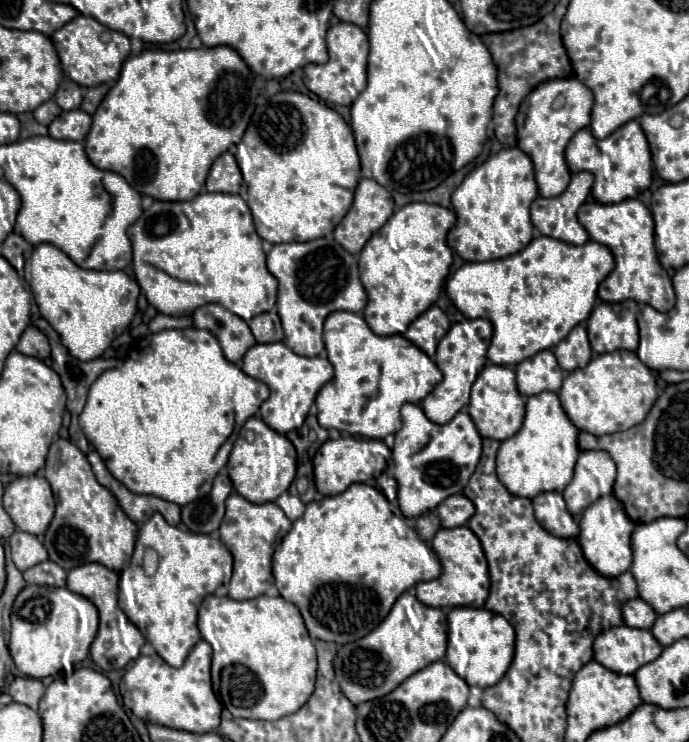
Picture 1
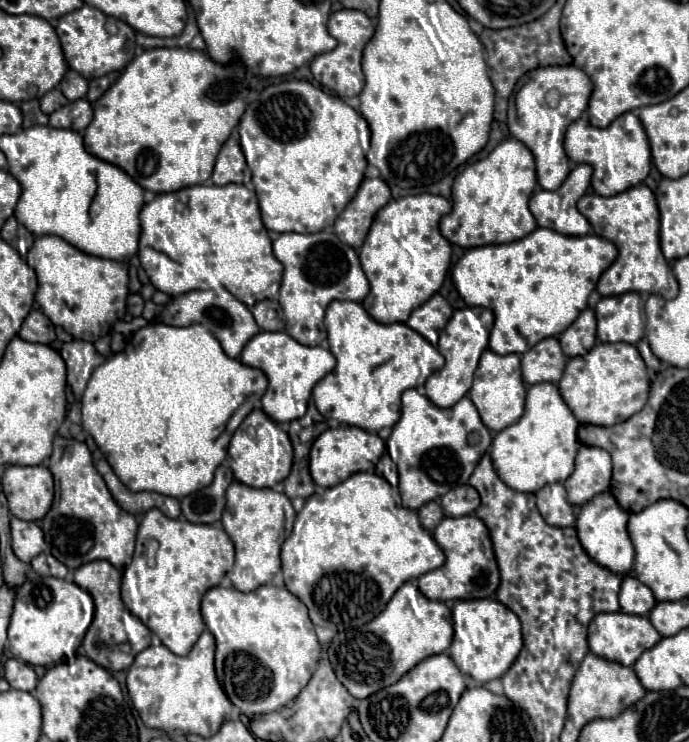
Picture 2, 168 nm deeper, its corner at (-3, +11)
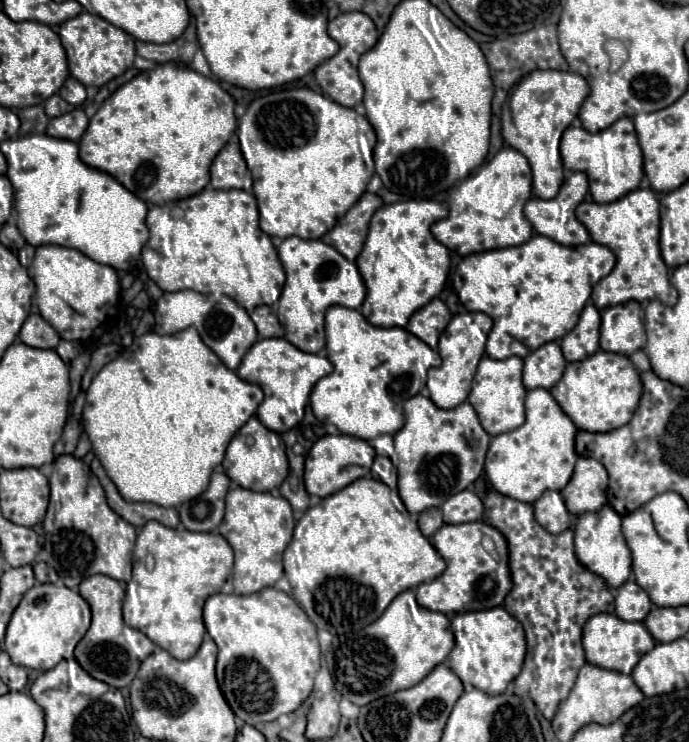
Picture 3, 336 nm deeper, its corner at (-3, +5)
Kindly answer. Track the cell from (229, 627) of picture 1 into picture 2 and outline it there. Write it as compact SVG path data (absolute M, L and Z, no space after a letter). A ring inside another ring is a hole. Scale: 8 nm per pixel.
M261 585L251 593L213 587L205 593L201 613L217 639L215 667L233 705L245 715L271 713L293 701L317 669L321 645L307 607L285 587Z

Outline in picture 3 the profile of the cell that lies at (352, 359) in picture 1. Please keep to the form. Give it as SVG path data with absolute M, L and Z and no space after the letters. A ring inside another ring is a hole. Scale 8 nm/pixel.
M339 305L325 313L325 336L333 373L313 387L311 407L315 417L365 441L383 433L397 433L403 427L403 403L425 387L427 371L439 367L441 357L406 328L375 327L357 309Z

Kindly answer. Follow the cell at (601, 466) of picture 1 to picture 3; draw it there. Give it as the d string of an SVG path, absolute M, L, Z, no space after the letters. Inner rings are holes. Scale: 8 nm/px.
M579 457L567 487L561 491L569 513L581 515L599 511L607 501L607 469L591 457Z

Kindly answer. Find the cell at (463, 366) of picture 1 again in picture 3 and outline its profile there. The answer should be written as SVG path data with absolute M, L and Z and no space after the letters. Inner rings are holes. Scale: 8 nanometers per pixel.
M463 313L455 315L443 335L439 337L439 355L441 355L441 367L429 369L429 379L427 379L427 389L431 395L431 401L441 407L441 409L453 409L461 405L471 389L473 375L477 371L477 363L485 353L485 341L487 341L487 331L491 329L491 319L483 313Z

